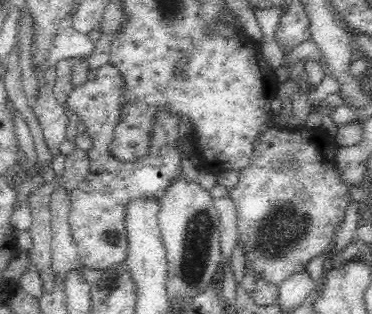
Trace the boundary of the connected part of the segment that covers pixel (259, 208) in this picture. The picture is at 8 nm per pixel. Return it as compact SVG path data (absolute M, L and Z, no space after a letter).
M270 126L265 131L262 131L260 135L256 138L253 147L253 156L249 166L243 168L239 173L239 180L237 184L228 189L228 196L235 202L237 210L237 241L241 242L241 246L245 251L245 264L246 268L250 268L255 274L256 278L264 278L267 282L271 284L280 285L286 278L297 274L305 268L308 262L311 262L312 258L317 258L319 254L326 254L334 249L334 240L336 238L338 227L345 218L345 209L347 208L348 202L348 192L349 189L345 186L345 183L341 181L339 175L334 170L334 162L337 158L337 149L333 148L333 138L331 138L327 131L319 128L305 127L303 128L279 128Z

